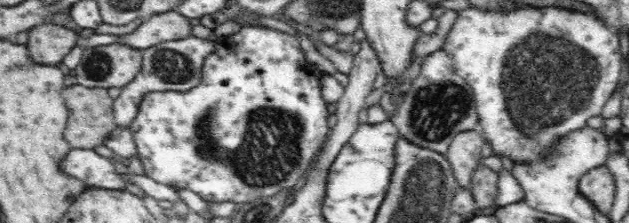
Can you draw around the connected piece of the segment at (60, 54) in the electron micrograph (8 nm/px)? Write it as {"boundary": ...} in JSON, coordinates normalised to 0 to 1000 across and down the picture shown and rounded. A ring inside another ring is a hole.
{"boundary":[[[76,103],[46,139],[40,211],[45,256],[65,291],[92,291],[129,179],[126,143],[103,117]]]}

